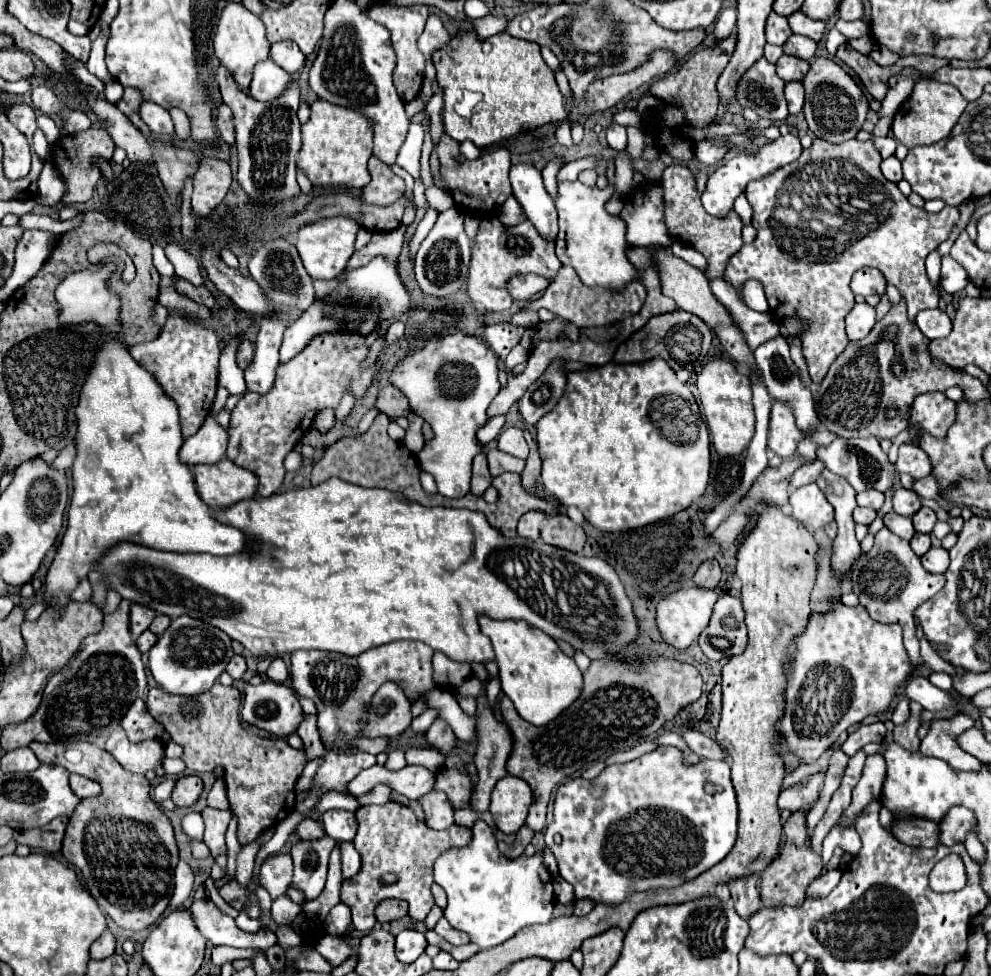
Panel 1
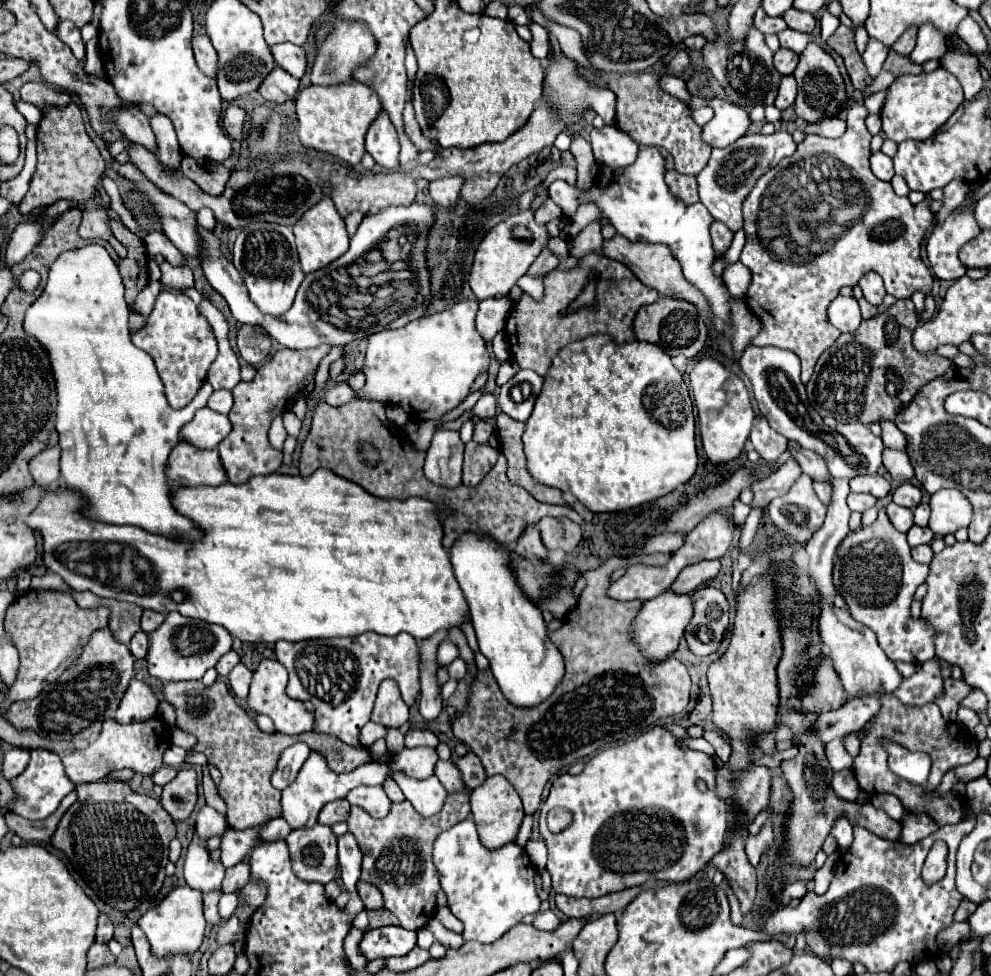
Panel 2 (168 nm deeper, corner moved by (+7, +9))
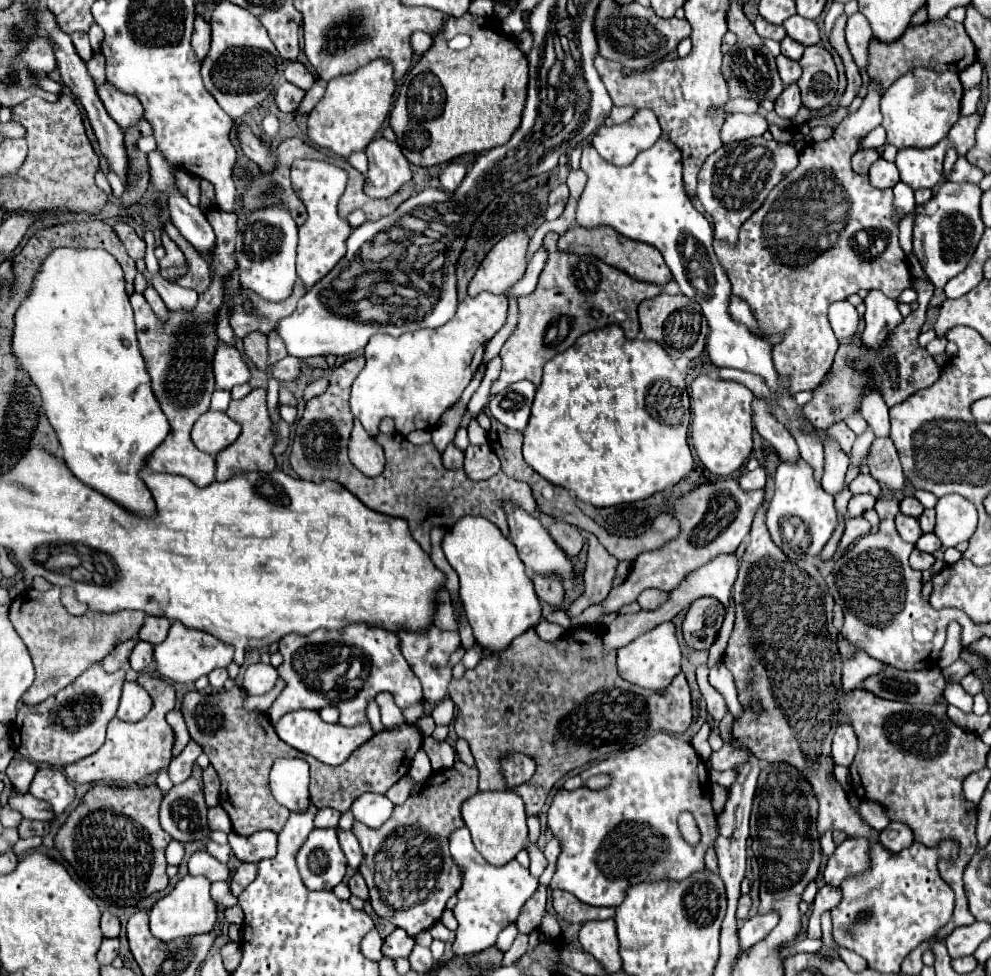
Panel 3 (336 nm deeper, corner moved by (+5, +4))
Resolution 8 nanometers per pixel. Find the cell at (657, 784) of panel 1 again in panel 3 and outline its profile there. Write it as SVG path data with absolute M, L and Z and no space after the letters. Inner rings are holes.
M659 732L641 746L623 750L587 770L581 772L581 778L587 780L595 774L609 774L611 784L601 790L591 790L581 786L577 790L557 790L547 812L547 826L561 842L561 854L557 858L555 874L549 882L549 888L561 888L575 894L581 902L591 906L619 906L627 890L641 882L657 880L685 880L691 874L705 868L707 848L715 848L715 838L719 836L717 814L711 808L711 780L709 770L703 758L695 752L691 742L675 738L667 732ZM689 810L701 830L701 846L689 846L677 826L681 812Z

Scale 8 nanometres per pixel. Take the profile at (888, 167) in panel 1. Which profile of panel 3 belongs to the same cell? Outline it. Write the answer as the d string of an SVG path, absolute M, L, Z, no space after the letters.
M879 158L869 168L869 180L875 188L893 188L899 182L897 166L893 162L887 162L887 160Z

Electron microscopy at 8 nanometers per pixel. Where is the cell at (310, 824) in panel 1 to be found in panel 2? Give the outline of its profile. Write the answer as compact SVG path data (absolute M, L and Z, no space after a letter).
M273 819L261 827L259 839L261 841L279 841L279 839L285 839L289 833L291 833L291 829L285 819Z

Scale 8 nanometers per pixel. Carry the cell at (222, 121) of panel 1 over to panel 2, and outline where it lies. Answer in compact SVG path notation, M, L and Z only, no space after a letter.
M229 105L227 107L227 111L223 115L223 129L227 131L227 135L231 139L241 141L245 137L245 133L243 133L245 119L247 119L247 113L241 107L237 107L237 105Z

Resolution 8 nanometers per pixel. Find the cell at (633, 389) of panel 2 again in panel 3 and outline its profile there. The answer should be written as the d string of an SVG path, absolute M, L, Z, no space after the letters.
M611 324L607 328L593 330L591 334L583 334L571 348L557 354L555 358L551 358L545 364L543 382L537 388L535 402L533 402L533 408L531 408L531 418L529 418L529 424L527 424L525 432L523 432L525 434L523 458L545 480L549 480L555 486L563 486L565 490L573 492L575 498L579 498L579 500L583 500L583 502L587 502L591 506L607 508L607 506L631 504L631 502L645 500L649 496L657 494L657 492L663 492L665 488L671 488L671 486L679 484L693 470L695 462L693 462L689 442L687 442L689 420L691 420L691 412L689 412L689 394L687 394L687 388L685 388L685 380L675 370L673 360L669 358L665 348L659 346L657 342L651 342L651 340L627 340L625 334L621 332L621 328L617 324Z

